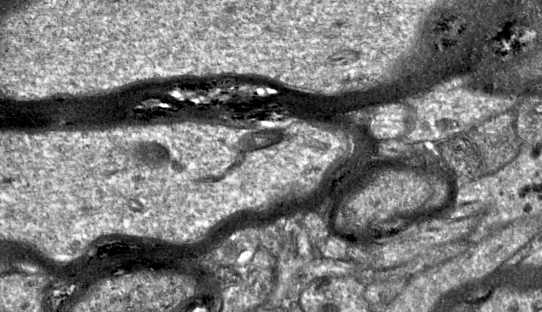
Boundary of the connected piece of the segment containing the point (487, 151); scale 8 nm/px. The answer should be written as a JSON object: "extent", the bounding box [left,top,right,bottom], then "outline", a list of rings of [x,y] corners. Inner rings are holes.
{"extent":[467,111,520,174],"outline":[[[514,111],[493,116],[471,129],[467,136],[481,155],[482,174],[491,174],[512,161],[520,149]]]}

